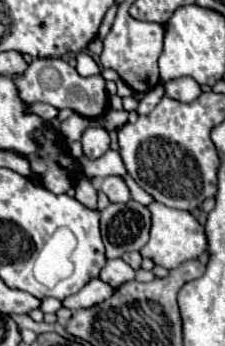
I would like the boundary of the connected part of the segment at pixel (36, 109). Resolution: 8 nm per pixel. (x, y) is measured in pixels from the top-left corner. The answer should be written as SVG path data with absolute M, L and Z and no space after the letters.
M34 102L32 106L26 106L26 112L28 114L36 114L36 116L40 116L42 120L52 120L56 114L58 114L58 110L56 108L52 108L50 104L40 104L40 102Z

